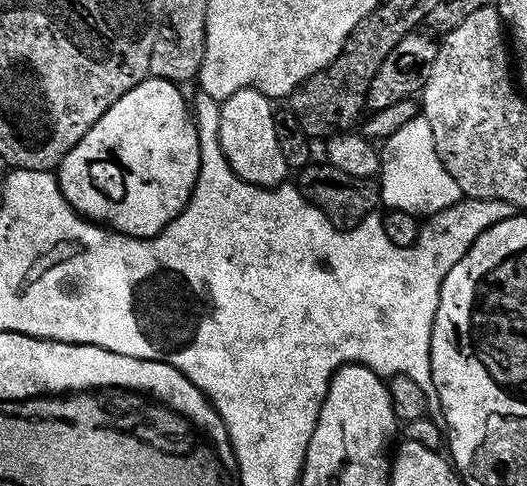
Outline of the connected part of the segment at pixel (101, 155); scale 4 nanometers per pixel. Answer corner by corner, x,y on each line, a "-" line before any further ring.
151,77
129,91
81,139
81,143
64,159
57,170
59,185
65,199
89,221
102,223
106,228
124,233
126,237
146,239
164,233
185,211
195,194
199,172
203,166
203,148
199,146
199,131
192,106
174,81

